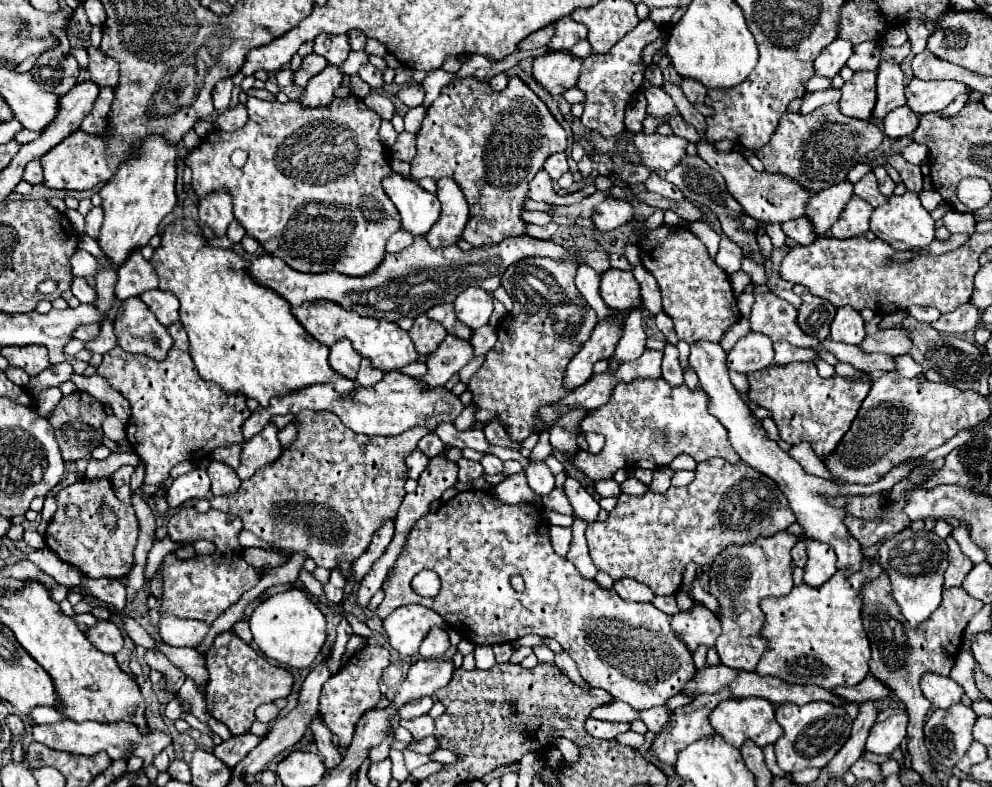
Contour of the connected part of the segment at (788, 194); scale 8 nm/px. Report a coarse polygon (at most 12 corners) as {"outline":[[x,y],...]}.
{"outline":[[698,143],[750,217],[768,223],[806,215],[812,193],[742,153]]}

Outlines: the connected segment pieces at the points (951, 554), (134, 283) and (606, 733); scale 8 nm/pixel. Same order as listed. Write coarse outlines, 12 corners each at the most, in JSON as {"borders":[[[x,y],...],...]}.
{"borders":[[[952,535],[946,537],[950,565],[944,587],[962,585],[974,563]],[[140,251],[118,271],[116,295],[126,301],[158,287],[158,275]],[[586,719],[584,729],[596,739],[614,739],[630,723]]]}

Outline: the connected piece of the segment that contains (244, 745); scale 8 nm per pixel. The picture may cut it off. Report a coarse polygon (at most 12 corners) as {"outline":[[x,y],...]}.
{"outline":[[234,735],[212,749],[226,765],[242,761],[260,737]]}

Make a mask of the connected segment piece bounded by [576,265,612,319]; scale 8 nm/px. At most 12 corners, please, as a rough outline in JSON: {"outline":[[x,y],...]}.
{"outline":[[578,265],[576,287],[598,319],[612,315],[602,301],[600,275]]}

